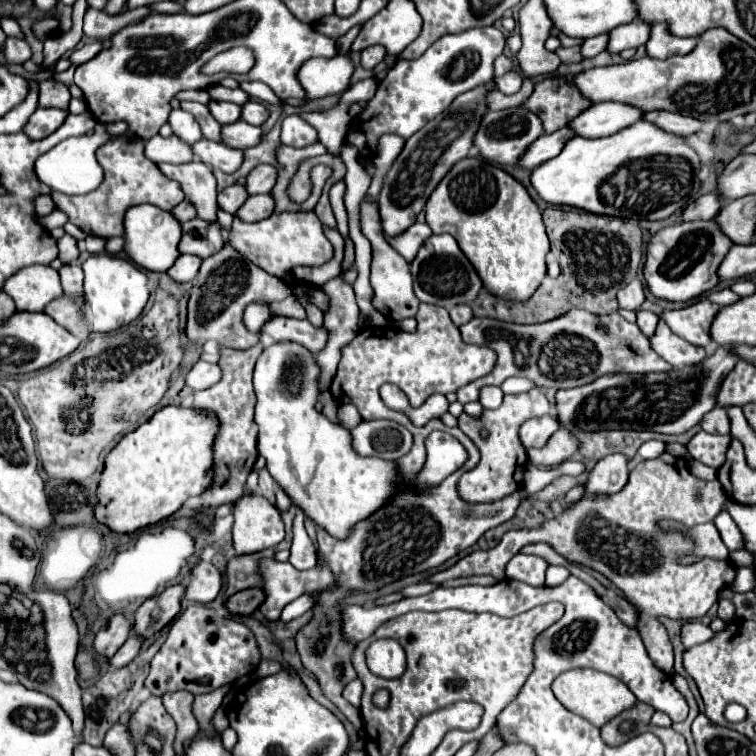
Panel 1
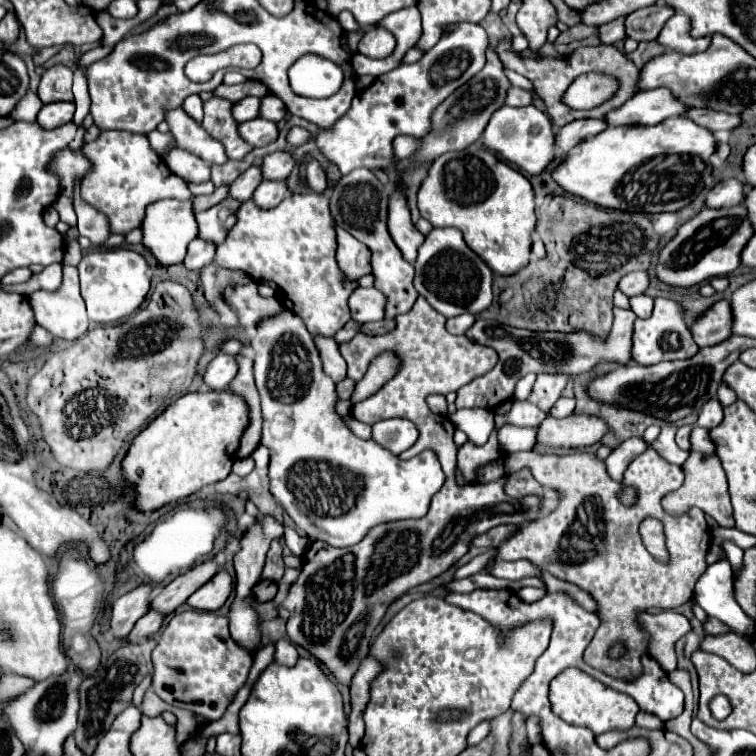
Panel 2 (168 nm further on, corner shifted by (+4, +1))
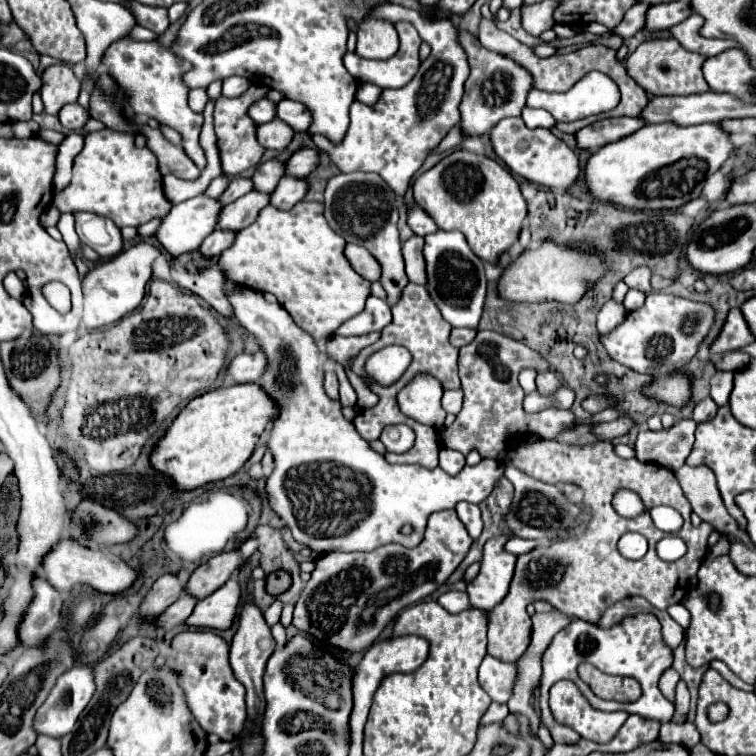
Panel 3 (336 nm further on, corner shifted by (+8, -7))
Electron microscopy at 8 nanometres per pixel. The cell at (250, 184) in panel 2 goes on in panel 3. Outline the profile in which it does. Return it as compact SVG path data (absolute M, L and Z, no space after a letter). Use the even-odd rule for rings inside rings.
M266 161L266 163L260 163L256 173L252 175L252 181L254 181L254 189L264 189L264 193L272 193L278 185L278 181L282 179L286 167L286 163L282 161Z

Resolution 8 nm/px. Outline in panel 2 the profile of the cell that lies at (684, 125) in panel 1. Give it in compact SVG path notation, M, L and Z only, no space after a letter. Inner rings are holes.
M688 109L684 117L696 121L696 125L710 129L710 131L730 131L738 127L740 115L728 115L728 113L716 113L712 109Z

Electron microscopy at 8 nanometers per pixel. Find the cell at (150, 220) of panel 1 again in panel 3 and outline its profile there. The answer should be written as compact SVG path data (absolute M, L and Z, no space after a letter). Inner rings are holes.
M206 195L178 203L164 217L160 229L156 231L156 237L162 247L174 257L190 253L198 249L204 237L216 229L222 207L224 205L218 199Z

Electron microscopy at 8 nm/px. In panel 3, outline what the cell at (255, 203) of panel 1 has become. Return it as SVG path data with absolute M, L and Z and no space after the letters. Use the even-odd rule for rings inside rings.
M284 175L280 179L280 185L272 191L272 205L278 209L292 209L296 203L304 199L304 195L308 193L308 187L310 185L306 179Z

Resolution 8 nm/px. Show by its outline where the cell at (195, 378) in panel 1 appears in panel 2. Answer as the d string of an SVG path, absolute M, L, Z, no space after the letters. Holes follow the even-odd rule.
M220 353L208 363L208 367L206 367L204 375L202 375L202 381L214 391L224 391L234 375L236 375L234 357Z

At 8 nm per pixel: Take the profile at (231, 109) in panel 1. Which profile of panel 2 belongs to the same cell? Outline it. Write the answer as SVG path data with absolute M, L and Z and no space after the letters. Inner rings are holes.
M244 97L238 103L232 105L232 117L242 123L258 117L258 107L260 107L260 97Z

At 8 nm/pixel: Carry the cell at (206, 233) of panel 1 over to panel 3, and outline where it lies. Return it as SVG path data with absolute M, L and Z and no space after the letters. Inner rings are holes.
M252 191L240 199L236 199L234 203L226 205L222 209L220 215L220 229L232 229L232 231L240 231L248 225L252 225L252 221L256 221L258 213L270 203L270 195L268 193L260 193L260 191Z

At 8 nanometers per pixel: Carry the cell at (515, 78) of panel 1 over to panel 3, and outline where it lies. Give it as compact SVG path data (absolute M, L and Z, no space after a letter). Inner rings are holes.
M524 107L522 119L524 119L526 127L530 127L530 129L536 129L536 127L552 129L552 127L556 125L556 119L552 119L544 109L530 109L530 107Z

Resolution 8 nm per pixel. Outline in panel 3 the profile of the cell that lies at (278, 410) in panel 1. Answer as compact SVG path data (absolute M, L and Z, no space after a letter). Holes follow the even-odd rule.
M236 285L236 287L232 287L232 289L226 289L226 297L228 297L228 301L230 301L232 309L234 309L234 317L236 317L252 335L256 335L256 339L260 341L262 351L264 351L266 357L268 357L268 369L264 371L264 377L260 379L260 387L264 387L264 391L270 393L270 397L276 399L276 403L280 405L280 413L278 413L276 421L274 421L272 427L270 427L268 449L270 449L272 455L274 455L276 467L274 467L272 475L268 477L266 491L268 491L268 499L270 499L272 509L274 509L274 511L280 515L280 519L290 527L290 531L292 531L292 535L294 535L294 539L296 539L298 543L310 547L312 551L320 551L320 553L330 553L330 551L372 551L372 549L376 549L376 547L380 547L380 545L386 545L386 543L398 543L398 545L406 545L408 549L412 549L412 547L420 545L420 541L424 539L426 521L428 521L428 517L430 517L434 511L454 509L456 503L460 503L460 501L480 503L480 501L484 501L484 499L490 495L490 491L492 491L496 479L502 477L502 473L504 473L504 467L502 467L498 461L480 461L480 463L474 465L474 467L466 465L466 467L464 467L458 475L454 475L454 477L448 475L446 471L442 471L440 467L436 467L436 469L424 469L424 467L420 467L420 465L390 465L390 463L384 459L384 455L376 453L376 451L368 445L368 441L364 441L364 439L356 433L356 427L354 427L350 421L344 419L344 415L342 415L342 411L340 411L340 409L342 409L340 403L328 399L328 395L324 393L322 381L324 381L326 355L320 353L318 347L316 347L316 343L312 341L312 337L308 337L308 333L304 333L304 331L292 321L292 317L288 315L288 311L286 311L280 303L268 303L260 291L246 289L246 287L242 287L242 285ZM406 523L414 525L414 533L412 533L412 535L402 535L402 533L400 533L400 527L406 525Z

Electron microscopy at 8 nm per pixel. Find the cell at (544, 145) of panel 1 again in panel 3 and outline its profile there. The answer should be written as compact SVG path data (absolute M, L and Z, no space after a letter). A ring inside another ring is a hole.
M614 117L614 119L602 119L596 121L576 133L578 149L590 149L598 151L606 143L618 141L622 137L628 137L630 133L644 127L646 121L642 117Z

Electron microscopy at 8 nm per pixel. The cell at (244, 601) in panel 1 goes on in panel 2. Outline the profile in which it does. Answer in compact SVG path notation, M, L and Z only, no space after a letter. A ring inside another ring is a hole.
M258 581L258 585L252 589L252 595L256 601L260 603L266 603L266 601L272 601L274 595L276 595L276 583L272 581Z

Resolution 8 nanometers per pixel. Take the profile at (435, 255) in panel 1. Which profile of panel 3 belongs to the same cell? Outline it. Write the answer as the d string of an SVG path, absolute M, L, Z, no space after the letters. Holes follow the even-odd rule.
M442 231L430 233L424 237L424 257L426 257L426 273L428 273L428 293L436 301L442 311L442 317L452 327L470 327L478 329L478 321L484 307L486 297L486 277L484 277L484 261L476 257L464 235L460 231Z

